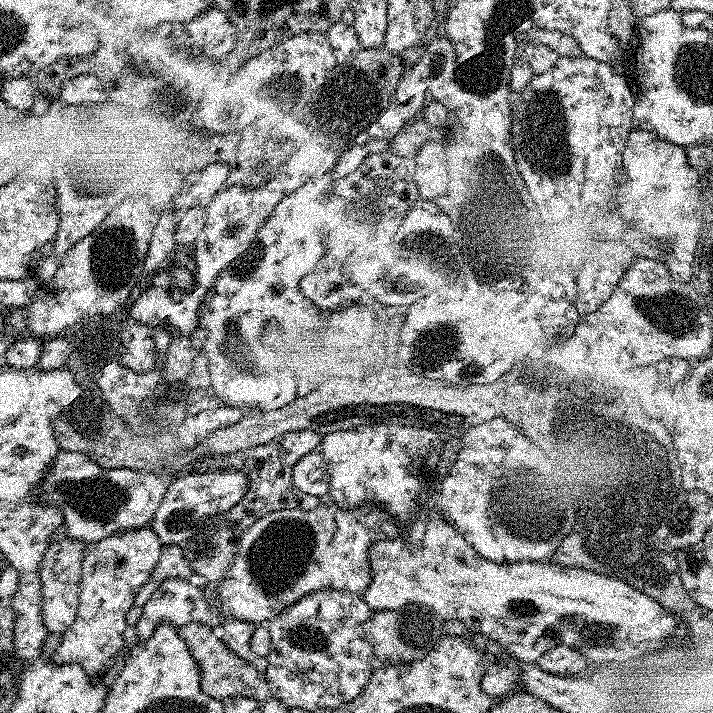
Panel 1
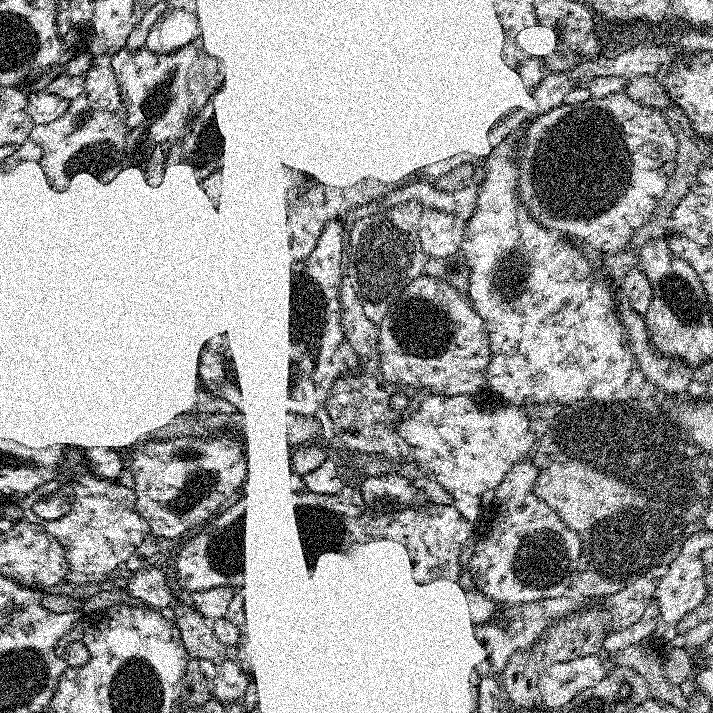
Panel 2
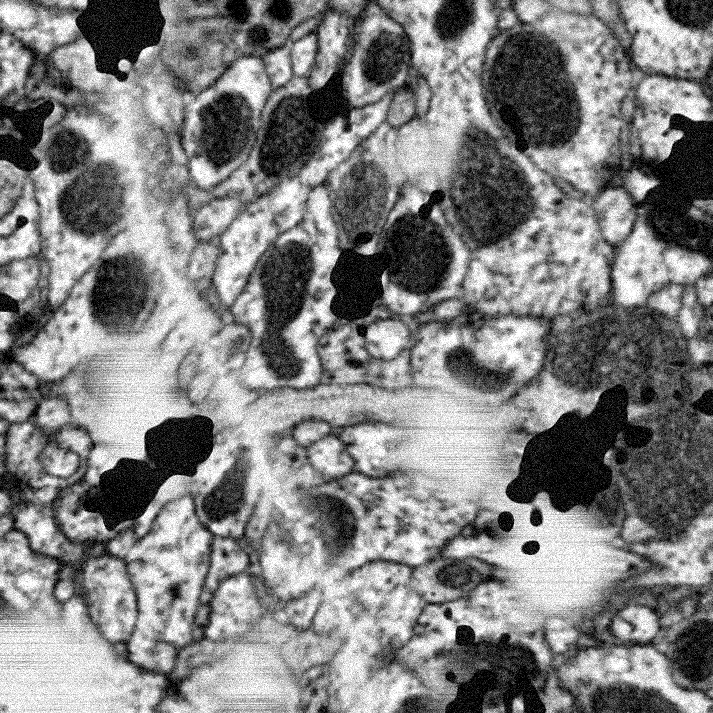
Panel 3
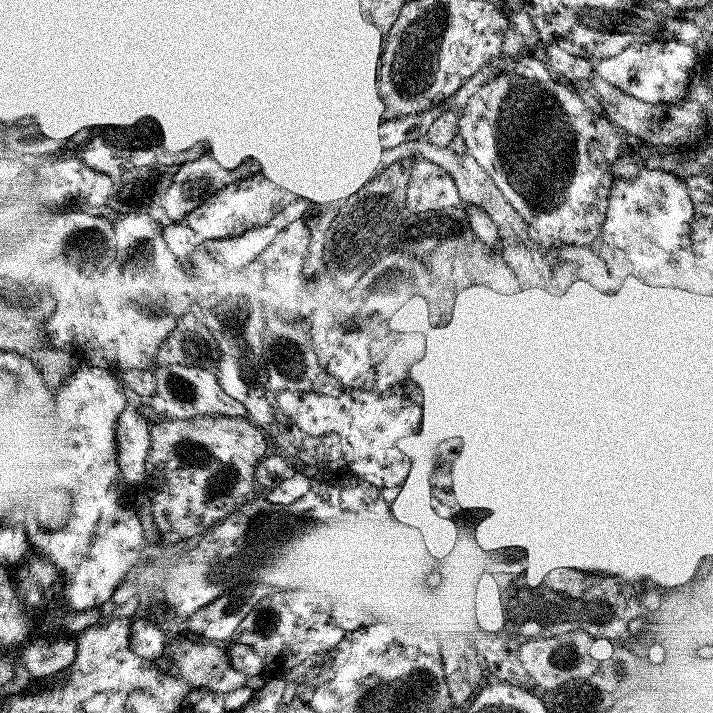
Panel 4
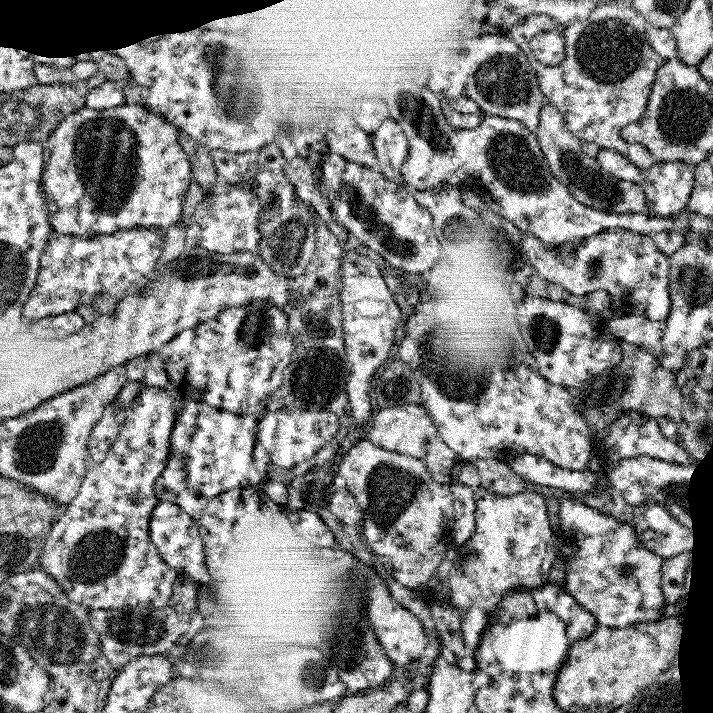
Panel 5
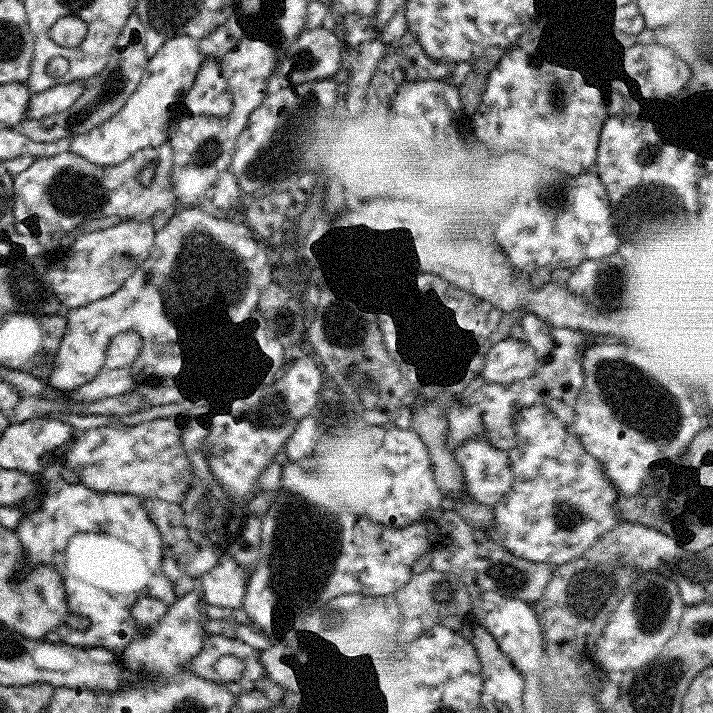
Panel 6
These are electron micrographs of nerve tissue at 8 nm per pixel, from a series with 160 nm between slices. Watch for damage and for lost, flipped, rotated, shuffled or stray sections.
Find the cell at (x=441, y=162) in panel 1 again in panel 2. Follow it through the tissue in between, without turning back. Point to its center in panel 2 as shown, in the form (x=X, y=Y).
(x=439, y=235)

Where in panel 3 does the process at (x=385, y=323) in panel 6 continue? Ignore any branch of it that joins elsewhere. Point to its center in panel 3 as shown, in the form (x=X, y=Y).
(x=417, y=261)

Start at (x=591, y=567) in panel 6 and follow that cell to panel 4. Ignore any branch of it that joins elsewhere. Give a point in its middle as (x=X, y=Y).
(x=556, y=598)

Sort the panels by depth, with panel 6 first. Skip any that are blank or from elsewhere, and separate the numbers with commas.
6, 5, 4, 2, 3, 1

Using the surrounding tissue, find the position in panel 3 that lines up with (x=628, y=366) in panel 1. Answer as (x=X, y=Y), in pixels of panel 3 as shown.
(x=662, y=299)

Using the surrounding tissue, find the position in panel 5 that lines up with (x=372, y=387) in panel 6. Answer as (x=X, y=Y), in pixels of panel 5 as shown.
(x=279, y=438)

